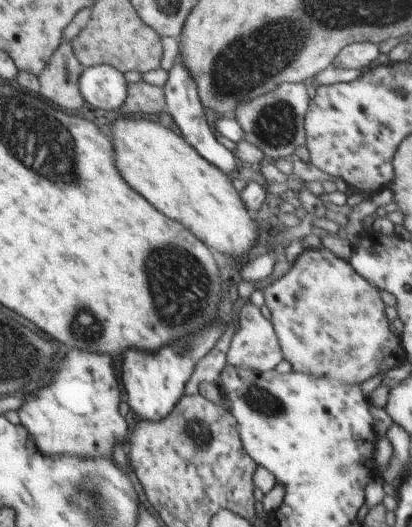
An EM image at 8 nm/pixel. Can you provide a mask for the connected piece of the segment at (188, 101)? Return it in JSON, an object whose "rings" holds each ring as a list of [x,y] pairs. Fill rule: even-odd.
{"rings":[[[180,56],[174,61],[172,68],[168,70],[168,80],[163,88],[166,98],[165,110],[171,114],[175,124],[177,124],[179,130],[181,130],[182,137],[203,158],[227,176],[236,168],[242,167],[233,156],[233,153],[215,139],[215,133],[211,131],[209,123],[207,123],[207,119],[205,119],[205,110],[198,93],[197,83],[189,72],[189,69],[184,65]]]}

